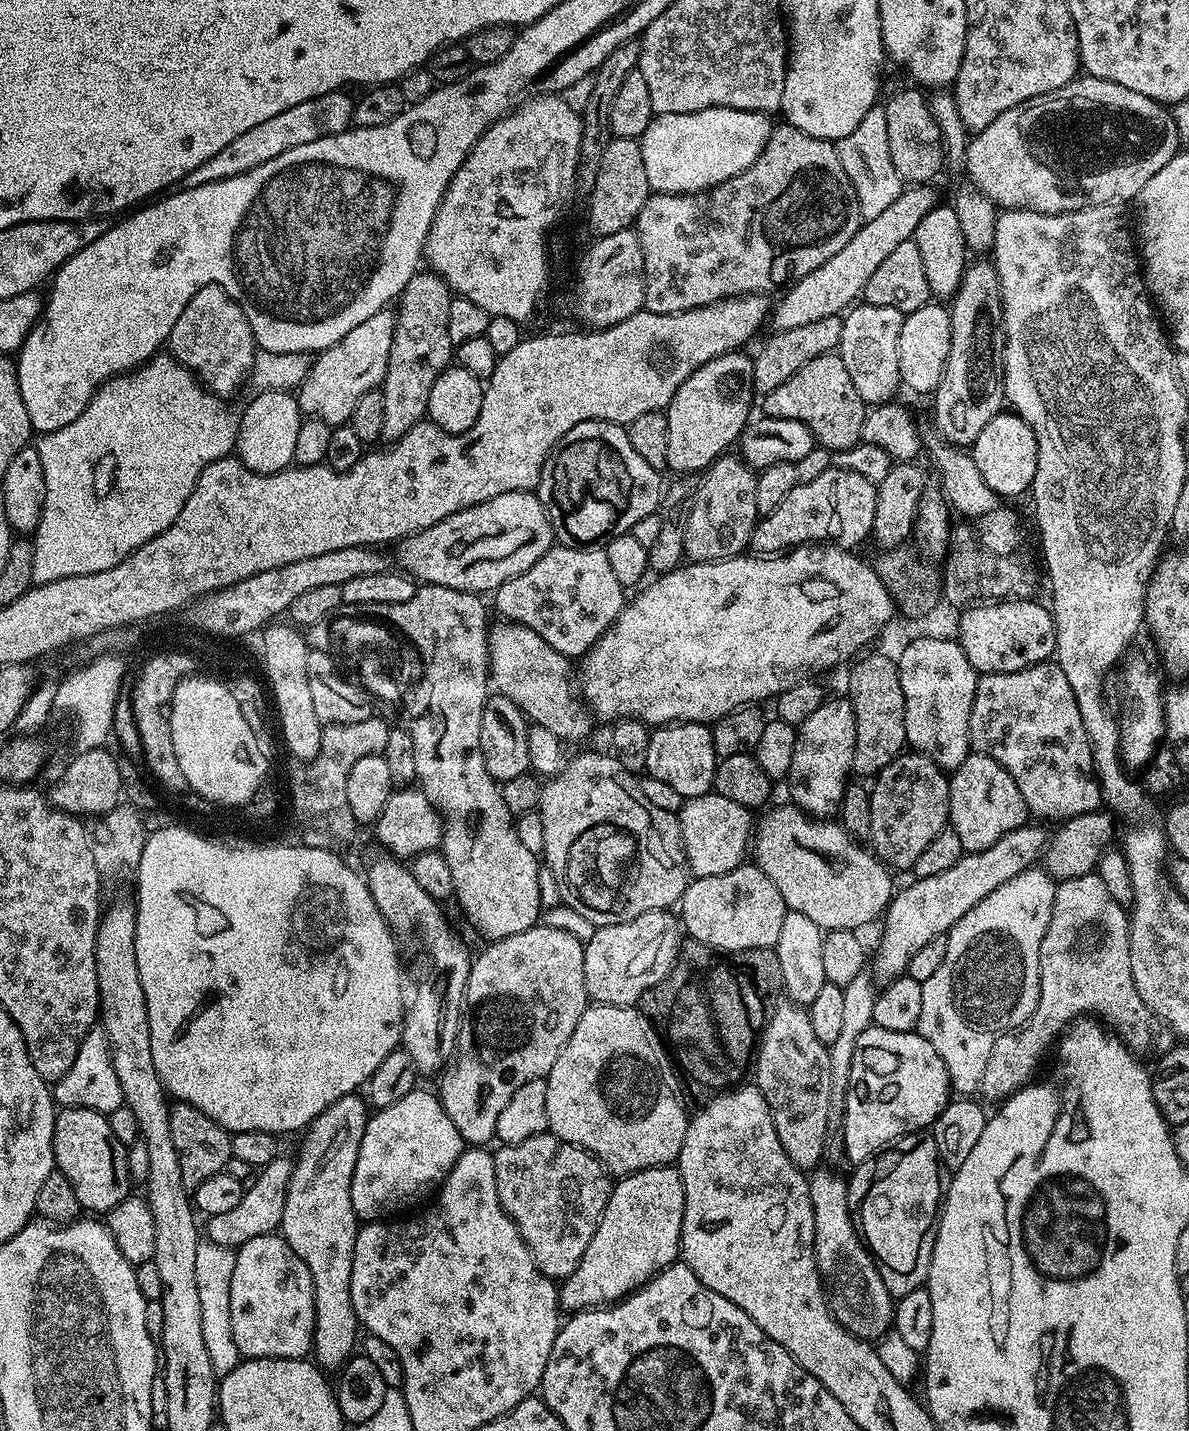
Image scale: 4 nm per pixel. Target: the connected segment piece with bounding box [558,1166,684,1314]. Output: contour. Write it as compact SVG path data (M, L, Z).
M676 1166L647 1168L641 1172L631 1172L629 1176L617 1179L612 1186L612 1193L606 1202L602 1222L586 1246L586 1254L578 1262L574 1274L570 1274L559 1285L560 1307L565 1313L583 1312L586 1308L599 1308L615 1304L631 1292L641 1288L657 1272L677 1263L680 1256L680 1235L684 1217L684 1187L680 1169Z

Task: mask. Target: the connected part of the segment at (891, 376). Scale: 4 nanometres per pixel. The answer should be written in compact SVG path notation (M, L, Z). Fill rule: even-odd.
M863 302L849 307L843 317L838 354L865 405L889 403L895 397L892 395L898 390L901 391L898 334L902 334L904 318L905 313L894 310L894 306L874 306Z

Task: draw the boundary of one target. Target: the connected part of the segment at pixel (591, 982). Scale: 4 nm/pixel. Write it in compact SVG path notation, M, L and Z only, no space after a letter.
M671 911L647 912L621 924L597 927L596 933L584 944L584 977L589 997L597 1004L613 1004L627 1008L636 1004L641 988L655 983L667 971L675 956L676 944L682 935L682 924Z

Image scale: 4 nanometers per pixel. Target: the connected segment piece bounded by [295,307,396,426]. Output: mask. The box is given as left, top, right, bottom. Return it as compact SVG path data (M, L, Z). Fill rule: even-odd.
M391 307L383 308L370 314L366 322L358 322L358 326L354 326L346 338L334 342L334 346L319 353L311 361L306 378L295 393L301 413L333 426L347 425L354 414L354 406L358 406L358 398L379 389L384 383L395 325L395 311Z

